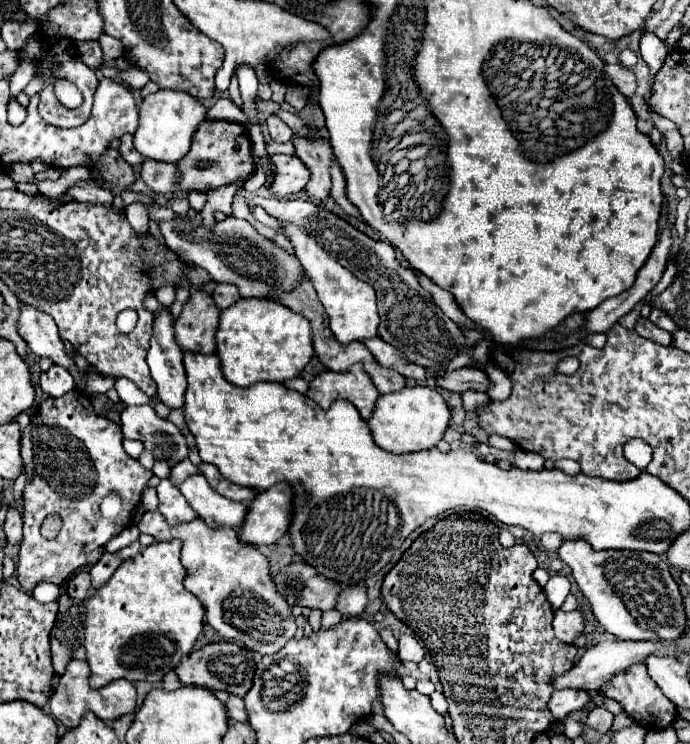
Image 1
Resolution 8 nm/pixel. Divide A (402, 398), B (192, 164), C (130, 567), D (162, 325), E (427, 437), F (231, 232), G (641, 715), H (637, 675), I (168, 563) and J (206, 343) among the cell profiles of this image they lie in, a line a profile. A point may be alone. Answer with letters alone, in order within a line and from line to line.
A E
B
C I
D
F
G H
J

